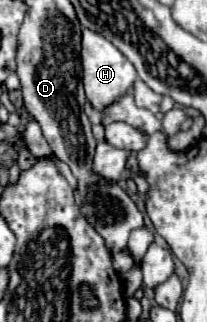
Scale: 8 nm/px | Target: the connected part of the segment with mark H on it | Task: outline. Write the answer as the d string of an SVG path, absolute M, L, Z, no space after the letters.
M83 29L83 49L81 49L81 63L83 63L83 85L87 101L97 109L103 111L107 105L115 103L123 93L127 93L133 87L133 81L137 77L135 67L125 59L125 55L109 43L103 35Z

